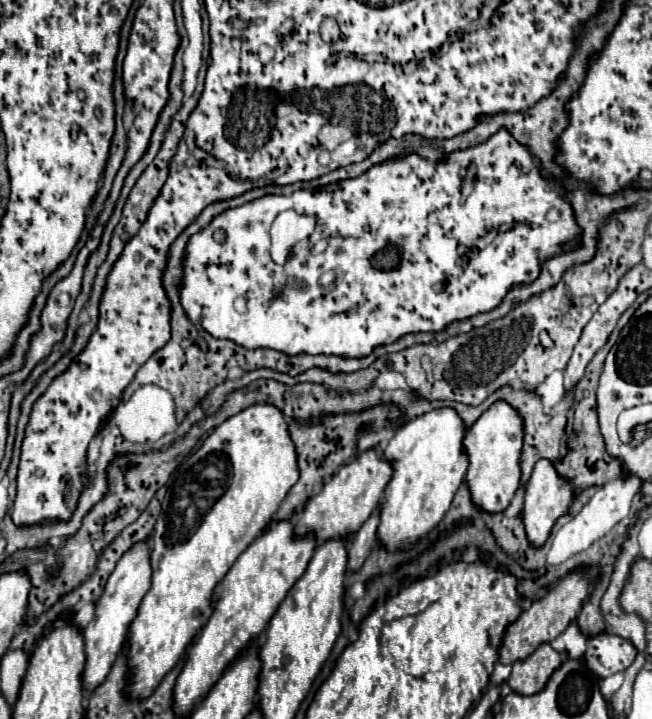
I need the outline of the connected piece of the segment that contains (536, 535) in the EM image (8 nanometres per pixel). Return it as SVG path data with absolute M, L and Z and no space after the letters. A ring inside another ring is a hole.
M539 459L533 467L533 473L527 481L527 493L525 493L525 509L523 509L523 523L525 523L525 531L527 531L527 537L529 541L535 545L535 547L541 547L549 533L551 533L551 527L555 525L557 517L565 515L569 511L569 505L573 501L573 487L571 483L561 477L557 473L557 469L553 467L553 463L549 463L549 459Z

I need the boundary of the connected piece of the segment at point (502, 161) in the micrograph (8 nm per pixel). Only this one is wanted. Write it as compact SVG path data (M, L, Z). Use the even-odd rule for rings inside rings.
M505 129L481 145L451 153L447 161L441 163L441 169L405 169L397 187L385 183L385 171L389 171L389 161L371 167L355 179L331 183L315 191L309 201L303 201L301 195L295 193L291 197L265 195L211 219L205 231L189 239L183 261L179 301L189 321L199 323L217 339L229 339L245 349L267 347L287 355L325 353L363 357L369 355L373 347L389 345L405 333L443 331L451 321L491 311L501 303L511 285L533 281L545 259L561 249L573 247L577 229L569 229L569 223L575 223L571 205L559 189L545 191L549 181L539 175L537 161ZM373 203L377 203L381 211L373 215L373 223L369 223L365 231L357 231L361 219L365 219L365 207L373 207ZM287 205L297 207L297 211L313 211L323 233L337 229L337 235L331 233L333 239L329 239L321 255L277 265L269 255L269 227L275 215L285 211ZM549 209L559 211L559 221L547 221ZM461 245L471 247L463 257L465 263L457 253ZM389 247L403 251L399 267L375 267L373 257Z

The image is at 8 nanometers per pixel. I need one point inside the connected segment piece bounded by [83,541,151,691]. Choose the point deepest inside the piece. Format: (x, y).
(117, 607)

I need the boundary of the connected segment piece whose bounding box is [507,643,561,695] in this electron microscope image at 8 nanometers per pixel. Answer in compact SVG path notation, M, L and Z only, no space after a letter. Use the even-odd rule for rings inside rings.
M543 643L525 661L513 663L513 671L507 679L507 685L521 695L539 693L559 665L561 665L559 653L549 643Z

